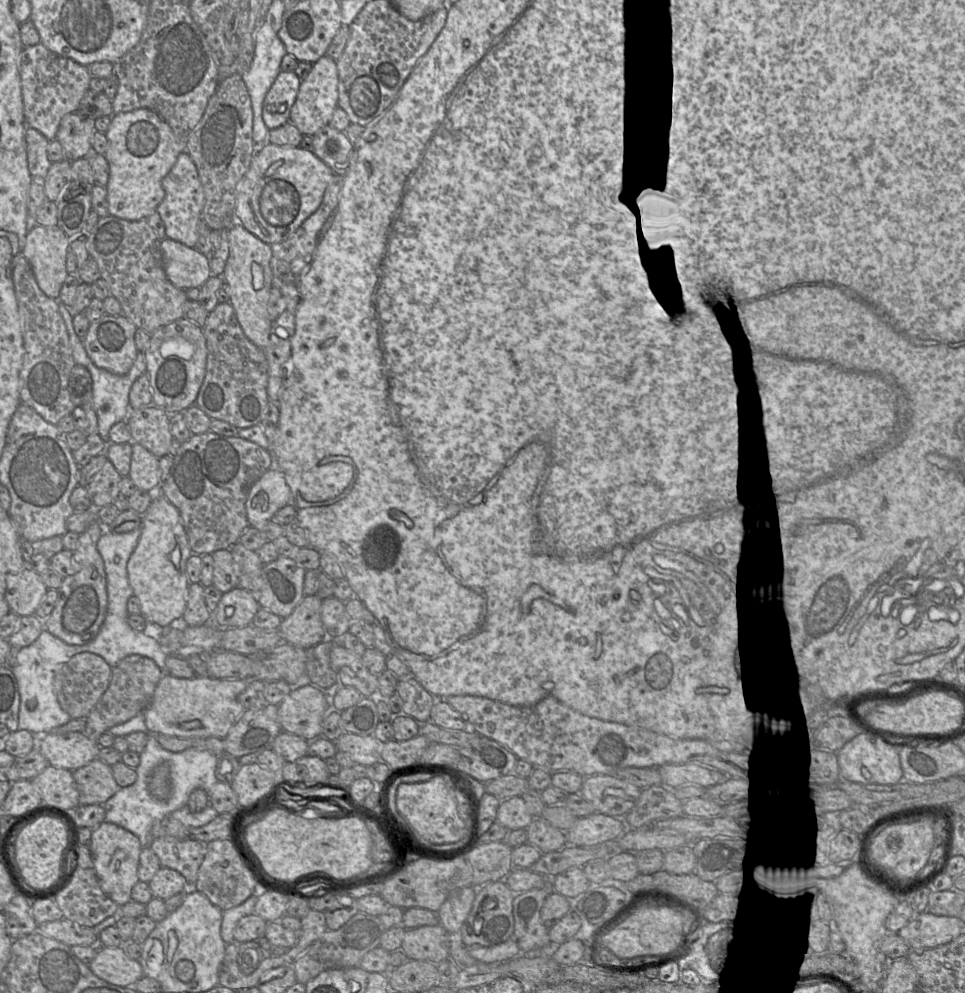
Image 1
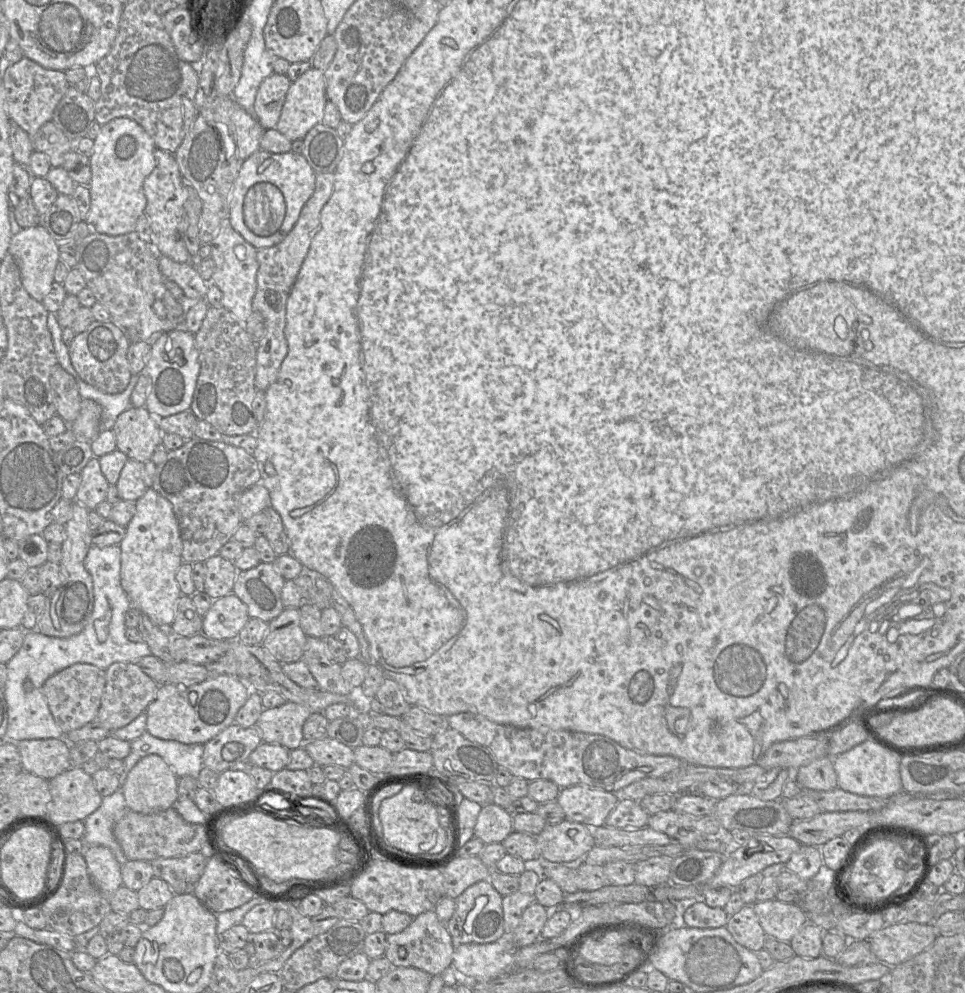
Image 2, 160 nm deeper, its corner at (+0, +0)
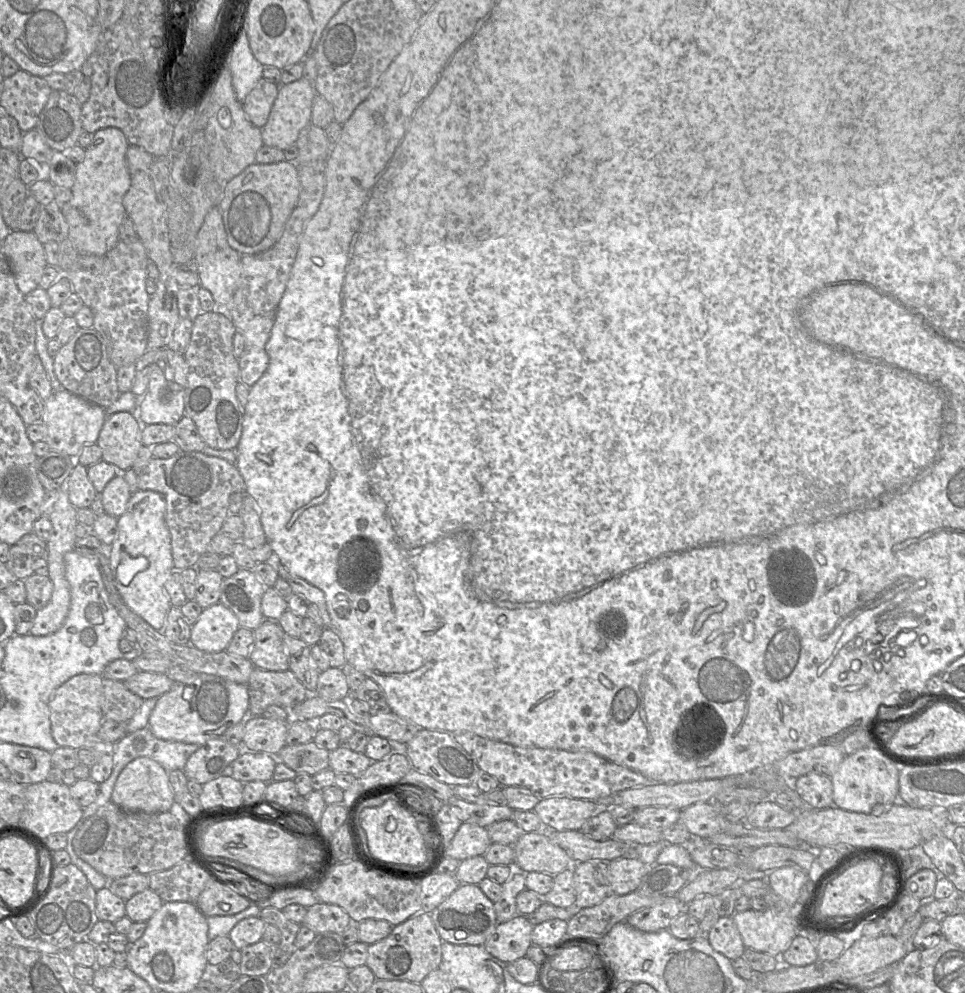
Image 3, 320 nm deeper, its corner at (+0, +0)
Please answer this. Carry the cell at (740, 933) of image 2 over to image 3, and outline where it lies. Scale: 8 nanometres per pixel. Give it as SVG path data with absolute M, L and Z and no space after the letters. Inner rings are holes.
M721 917L706 935L712 948L729 960L741 958L746 951L732 917Z

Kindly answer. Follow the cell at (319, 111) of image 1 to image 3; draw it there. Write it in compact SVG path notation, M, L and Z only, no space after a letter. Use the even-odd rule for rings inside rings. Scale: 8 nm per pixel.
M303 77L279 85L267 123L261 128L263 145L281 150L296 144L299 133L311 123L315 88Z

